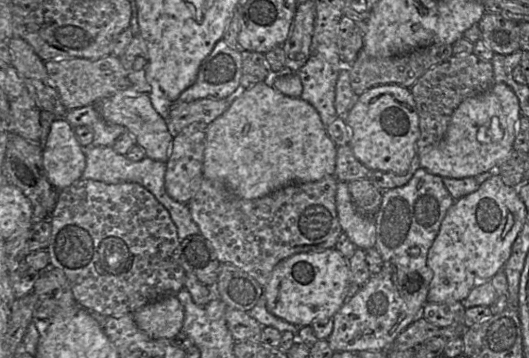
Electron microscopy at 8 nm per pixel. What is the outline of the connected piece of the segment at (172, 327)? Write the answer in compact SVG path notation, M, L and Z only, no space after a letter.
M169 295L136 310L137 327L152 339L174 339L182 331L184 308L176 295Z

